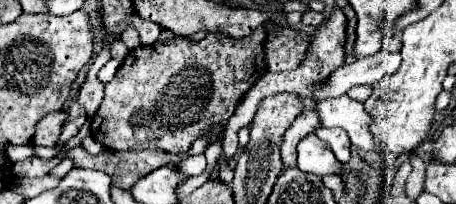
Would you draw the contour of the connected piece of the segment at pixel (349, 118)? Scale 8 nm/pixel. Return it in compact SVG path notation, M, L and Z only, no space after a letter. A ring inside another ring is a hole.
M347 95L317 101L315 109L321 127L341 127L349 133L351 143L361 151L375 151L375 137L371 137L371 115L365 111L363 103L353 101Z

